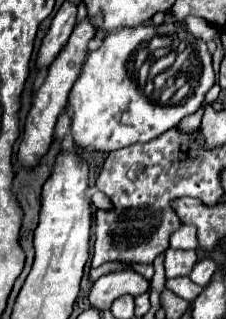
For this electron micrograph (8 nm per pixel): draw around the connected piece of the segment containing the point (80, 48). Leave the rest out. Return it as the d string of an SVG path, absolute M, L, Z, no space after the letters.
M90 17L82 19L82 21L74 27L74 31L72 31L68 43L62 47L62 51L58 53L58 57L52 61L52 65L50 65L50 69L48 69L48 75L46 75L42 87L40 87L40 89L36 91L36 95L34 95L32 109L30 109L30 113L28 113L28 117L26 117L26 123L24 123L24 139L22 139L22 143L20 143L20 151L18 151L18 161L20 161L22 165L34 167L34 165L38 163L38 159L48 151L50 139L52 139L52 135L54 135L56 119L58 119L62 107L68 103L68 93L70 93L74 81L78 79L78 75L80 75L80 71L82 71L84 59L86 59L86 55L88 55L88 43L94 39L96 31L98 31L98 29L96 29L96 25L90 21Z

